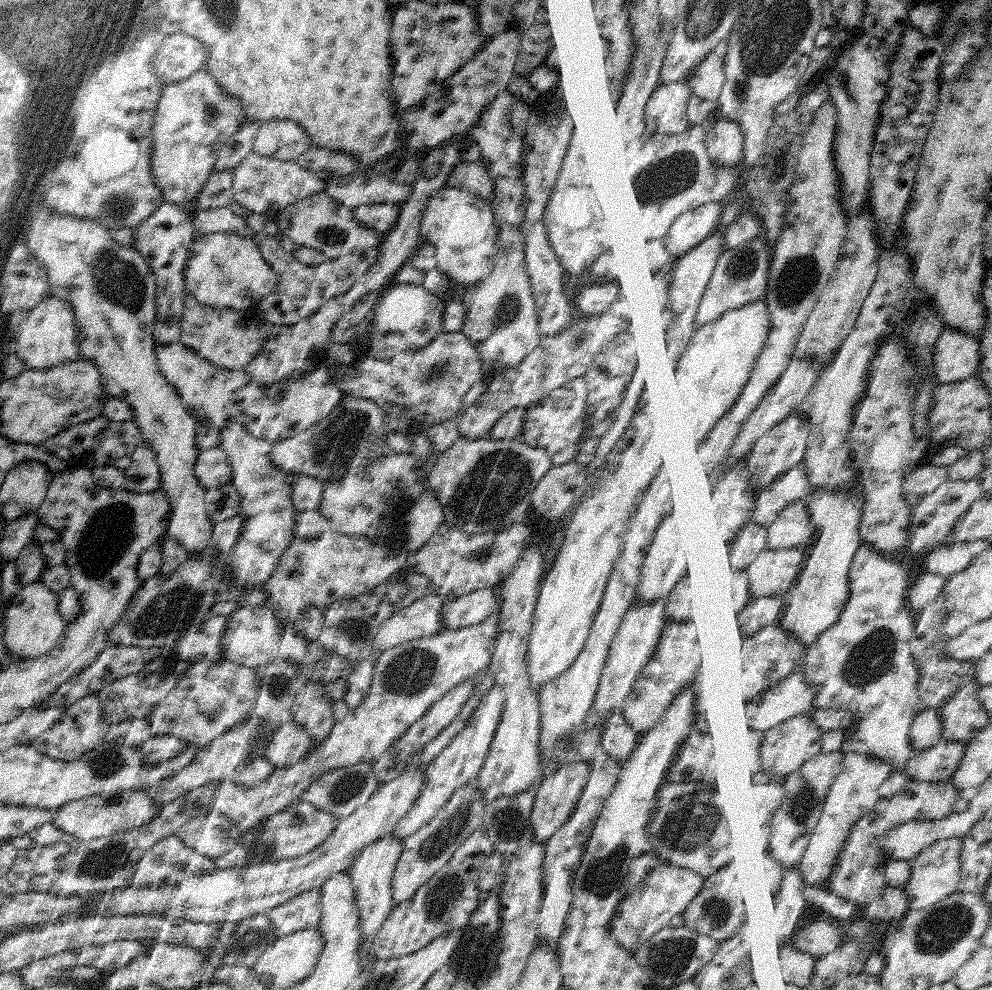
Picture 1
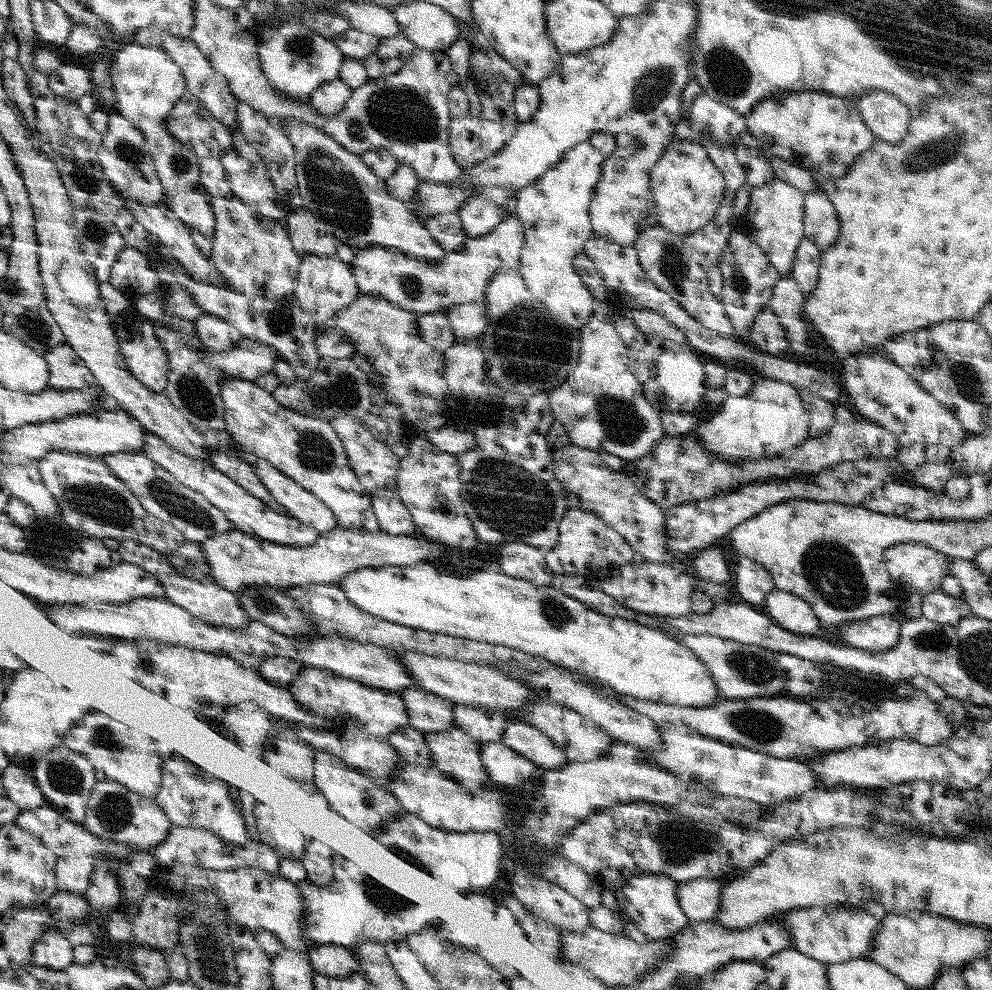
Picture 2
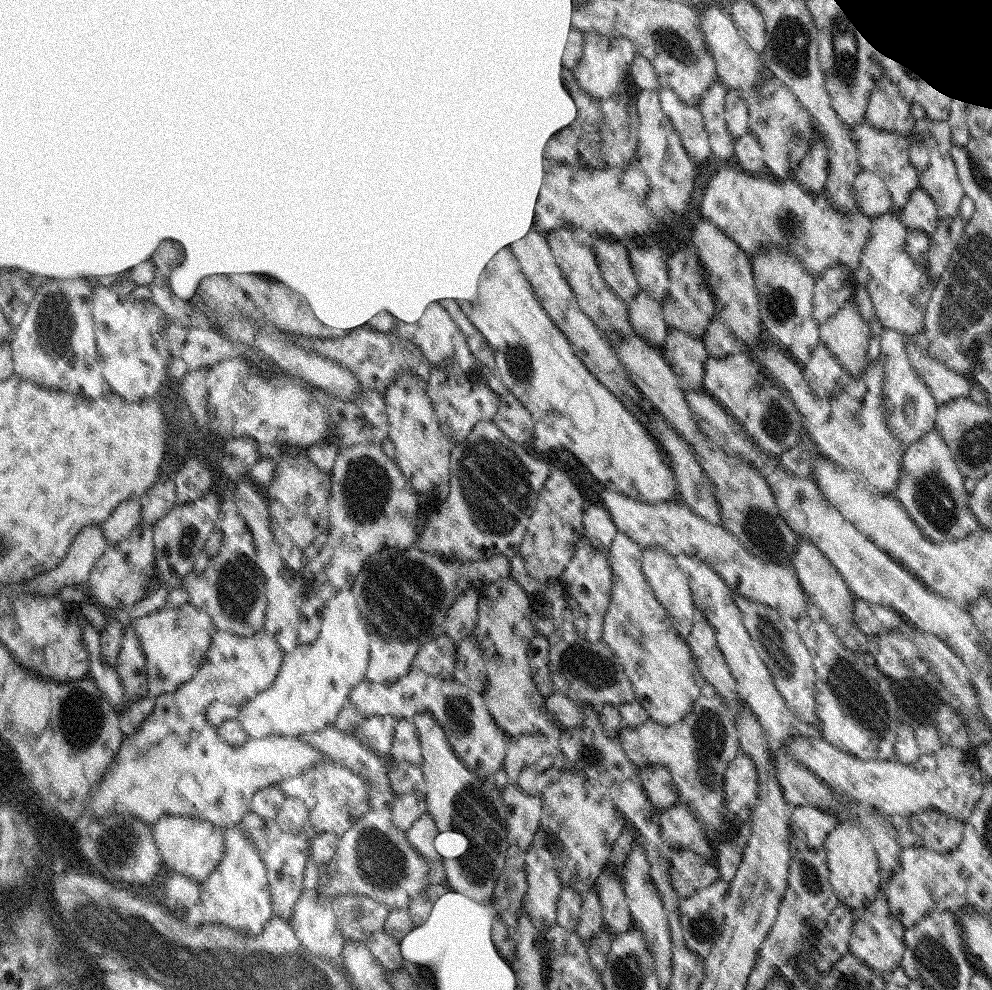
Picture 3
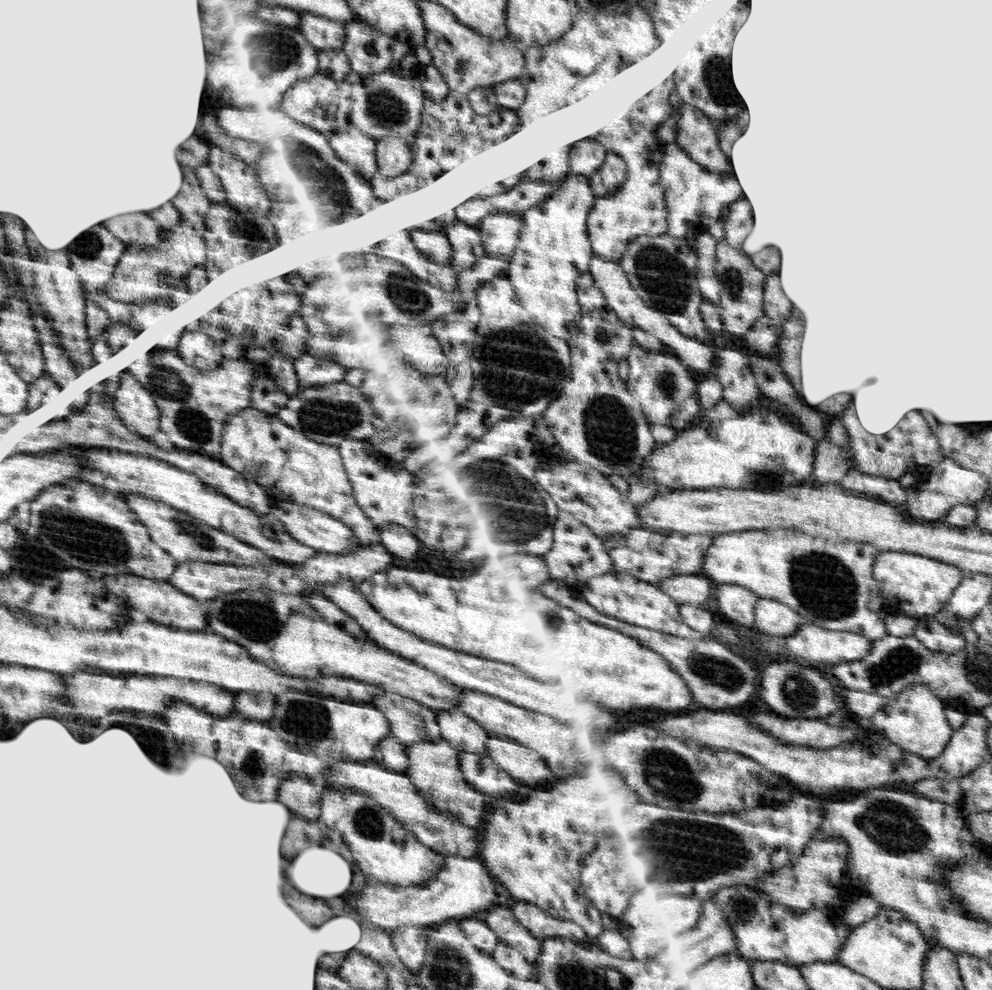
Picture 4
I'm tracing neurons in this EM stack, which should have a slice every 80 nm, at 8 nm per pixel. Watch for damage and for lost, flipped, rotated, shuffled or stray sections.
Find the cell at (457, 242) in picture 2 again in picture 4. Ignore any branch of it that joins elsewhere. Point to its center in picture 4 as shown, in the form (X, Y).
(437, 245)

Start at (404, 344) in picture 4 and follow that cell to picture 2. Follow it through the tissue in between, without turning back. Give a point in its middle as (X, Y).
(436, 331)

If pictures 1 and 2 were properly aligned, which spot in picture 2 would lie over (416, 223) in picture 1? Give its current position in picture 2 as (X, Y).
(767, 374)

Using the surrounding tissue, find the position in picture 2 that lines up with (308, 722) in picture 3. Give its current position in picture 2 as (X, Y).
(536, 191)

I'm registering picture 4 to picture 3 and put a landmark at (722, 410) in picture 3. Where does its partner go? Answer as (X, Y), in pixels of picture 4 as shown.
(357, 698)

